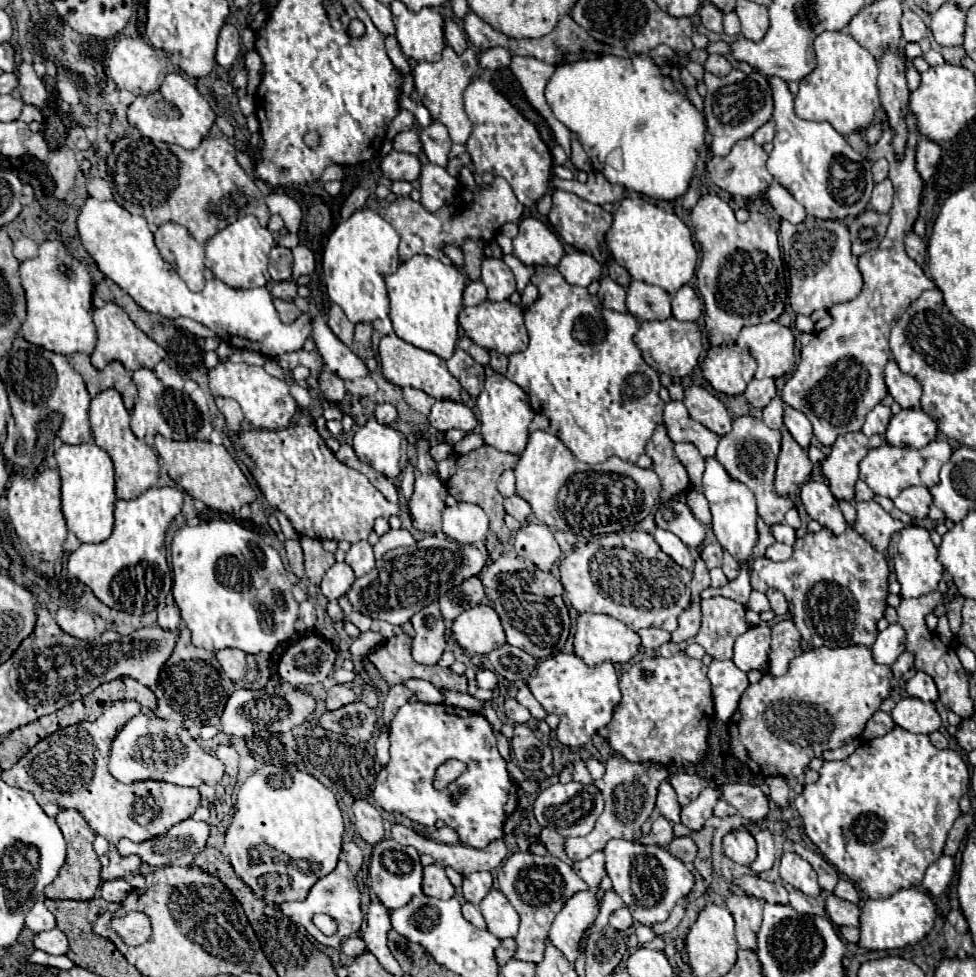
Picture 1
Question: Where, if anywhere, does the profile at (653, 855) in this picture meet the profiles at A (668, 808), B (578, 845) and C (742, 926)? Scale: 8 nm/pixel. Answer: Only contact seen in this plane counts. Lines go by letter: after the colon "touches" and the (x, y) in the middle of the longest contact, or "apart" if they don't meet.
A: apart
B: touches (619, 838)
C: apart

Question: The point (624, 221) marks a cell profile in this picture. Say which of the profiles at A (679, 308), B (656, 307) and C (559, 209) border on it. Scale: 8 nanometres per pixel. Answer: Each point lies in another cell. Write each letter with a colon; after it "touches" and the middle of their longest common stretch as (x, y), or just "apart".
A: touches (681, 287)
B: touches (653, 285)
C: touches (607, 232)

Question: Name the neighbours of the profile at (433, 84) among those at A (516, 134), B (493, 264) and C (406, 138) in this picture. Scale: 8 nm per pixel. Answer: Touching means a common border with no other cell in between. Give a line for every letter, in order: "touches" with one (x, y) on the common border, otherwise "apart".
A: touches (465, 110)
B: apart
C: apart

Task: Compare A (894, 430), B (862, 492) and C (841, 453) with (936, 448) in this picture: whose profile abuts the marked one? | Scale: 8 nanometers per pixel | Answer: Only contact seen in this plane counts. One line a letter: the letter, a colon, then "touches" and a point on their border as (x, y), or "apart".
A: touches (909, 446)
B: touches (867, 485)
C: touches (859, 462)

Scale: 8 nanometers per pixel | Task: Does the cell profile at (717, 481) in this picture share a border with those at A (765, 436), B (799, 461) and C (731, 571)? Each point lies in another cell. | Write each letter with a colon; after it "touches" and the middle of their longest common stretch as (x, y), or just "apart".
A: touches (739, 481)
B: apart
C: touches (733, 557)

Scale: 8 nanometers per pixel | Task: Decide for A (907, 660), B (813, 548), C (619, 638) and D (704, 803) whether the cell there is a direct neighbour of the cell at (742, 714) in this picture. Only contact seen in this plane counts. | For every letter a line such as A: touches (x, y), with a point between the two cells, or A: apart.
A: touches (892, 673)
B: touches (842, 645)
C: apart
D: apart

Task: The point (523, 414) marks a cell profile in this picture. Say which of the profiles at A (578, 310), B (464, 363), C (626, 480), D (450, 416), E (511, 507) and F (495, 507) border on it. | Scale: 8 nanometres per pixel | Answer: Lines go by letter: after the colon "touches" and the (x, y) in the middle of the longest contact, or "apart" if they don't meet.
A: touches (523, 391)
B: touches (482, 391)
C: touches (526, 444)
D: touches (478, 422)
E: apart
F: touches (502, 451)

